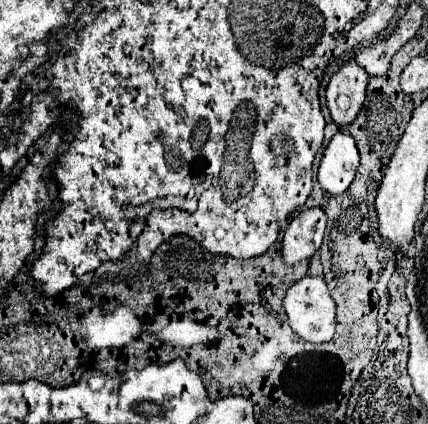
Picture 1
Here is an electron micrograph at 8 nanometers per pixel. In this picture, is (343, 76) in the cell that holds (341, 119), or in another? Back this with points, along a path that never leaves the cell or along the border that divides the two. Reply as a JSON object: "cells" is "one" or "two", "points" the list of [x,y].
{"cells":"one","points":[[334,111],[332,89]]}

